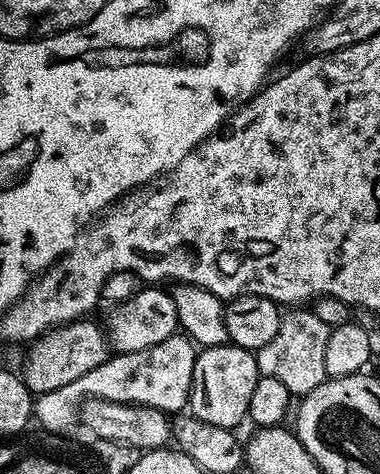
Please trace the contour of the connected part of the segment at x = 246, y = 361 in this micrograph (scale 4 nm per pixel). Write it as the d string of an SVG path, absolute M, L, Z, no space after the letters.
M231 343L220 344L214 348L202 347L197 354L195 376L199 381L199 388L205 391L205 404L194 403L191 408L192 415L220 428L236 429L236 424L249 415L251 394L255 390L258 375L257 357L250 349Z

